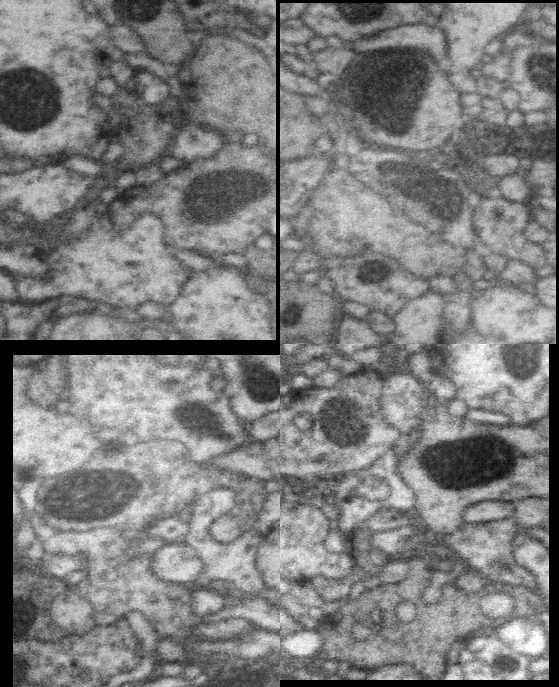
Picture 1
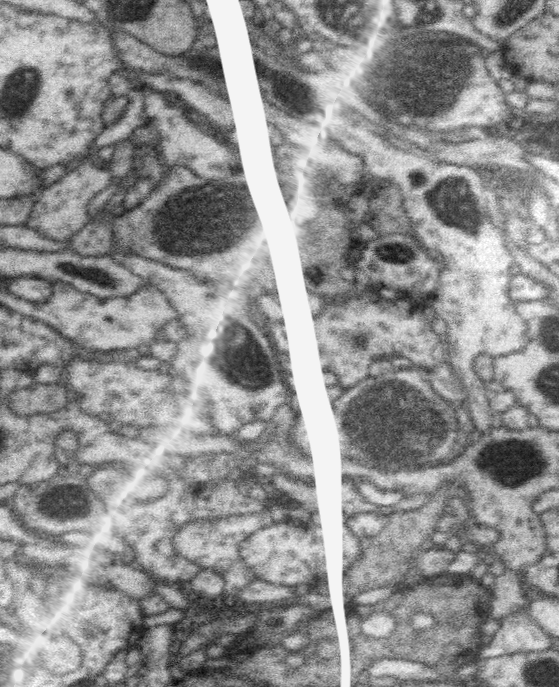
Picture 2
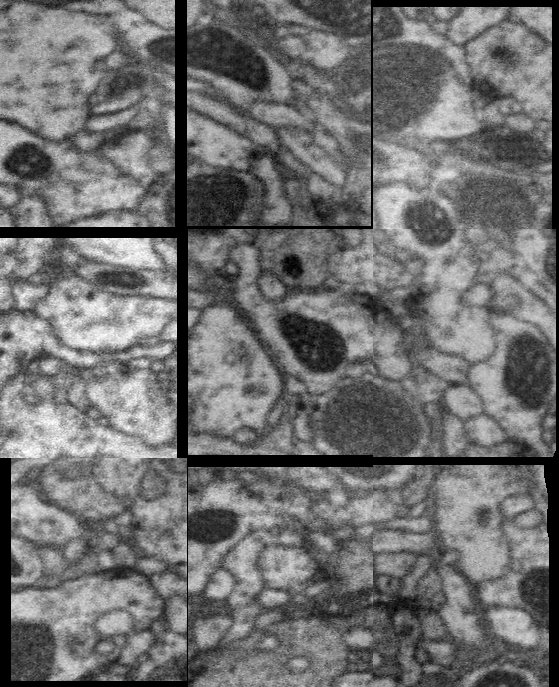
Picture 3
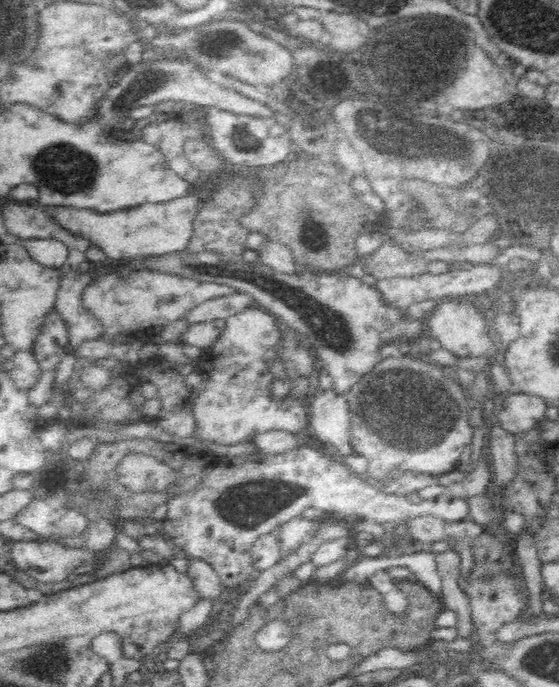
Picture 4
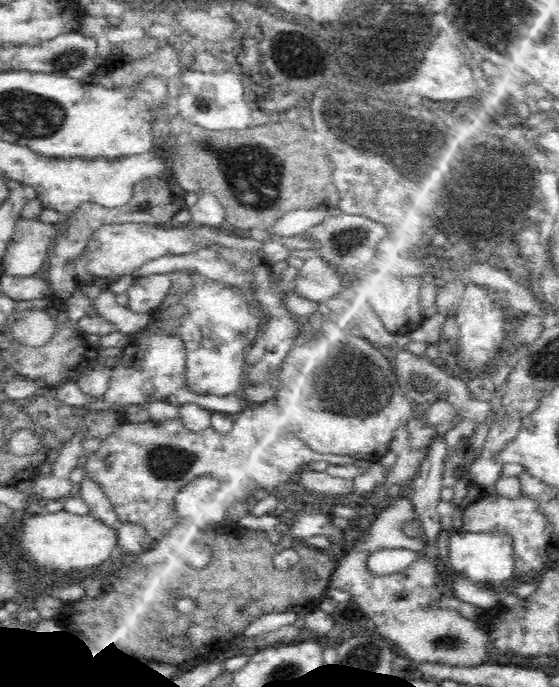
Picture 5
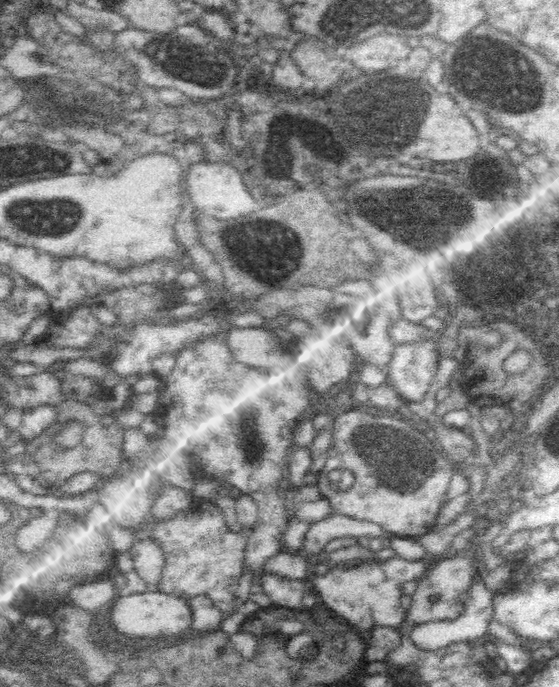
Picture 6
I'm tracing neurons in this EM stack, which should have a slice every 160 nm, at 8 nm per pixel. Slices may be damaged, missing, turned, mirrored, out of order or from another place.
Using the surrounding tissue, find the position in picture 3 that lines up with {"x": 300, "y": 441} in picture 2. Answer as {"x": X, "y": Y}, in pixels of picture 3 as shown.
{"x": 301, "y": 439}

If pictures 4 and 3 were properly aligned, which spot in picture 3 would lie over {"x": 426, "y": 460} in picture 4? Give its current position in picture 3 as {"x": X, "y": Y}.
{"x": 383, "y": 487}

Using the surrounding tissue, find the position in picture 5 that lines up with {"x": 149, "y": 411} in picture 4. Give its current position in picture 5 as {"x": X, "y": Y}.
{"x": 75, "y": 360}

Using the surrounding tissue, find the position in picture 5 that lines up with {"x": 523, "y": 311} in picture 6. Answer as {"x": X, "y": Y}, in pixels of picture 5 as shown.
{"x": 500, "y": 250}

